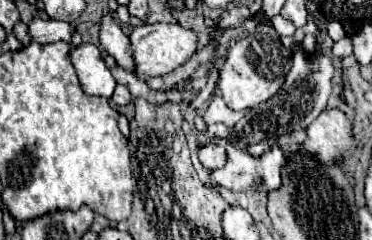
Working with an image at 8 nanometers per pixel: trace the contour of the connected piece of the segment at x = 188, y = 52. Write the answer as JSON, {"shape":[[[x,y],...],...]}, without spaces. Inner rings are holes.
{"shape":[[[154,23],[134,27],[130,33],[130,43],[134,51],[134,73],[136,77],[162,77],[186,63],[196,51],[196,35],[178,23]]]}

